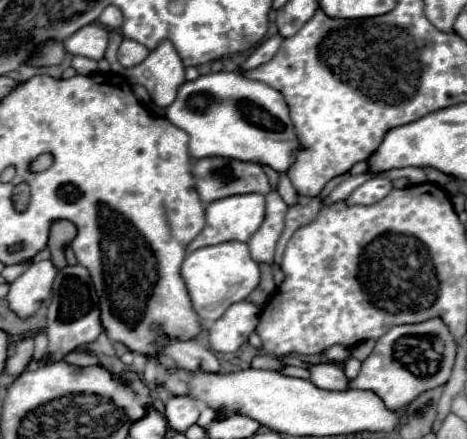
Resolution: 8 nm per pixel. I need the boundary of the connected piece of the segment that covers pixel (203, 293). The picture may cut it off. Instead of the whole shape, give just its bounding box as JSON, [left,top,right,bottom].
[181,242,259,322]

